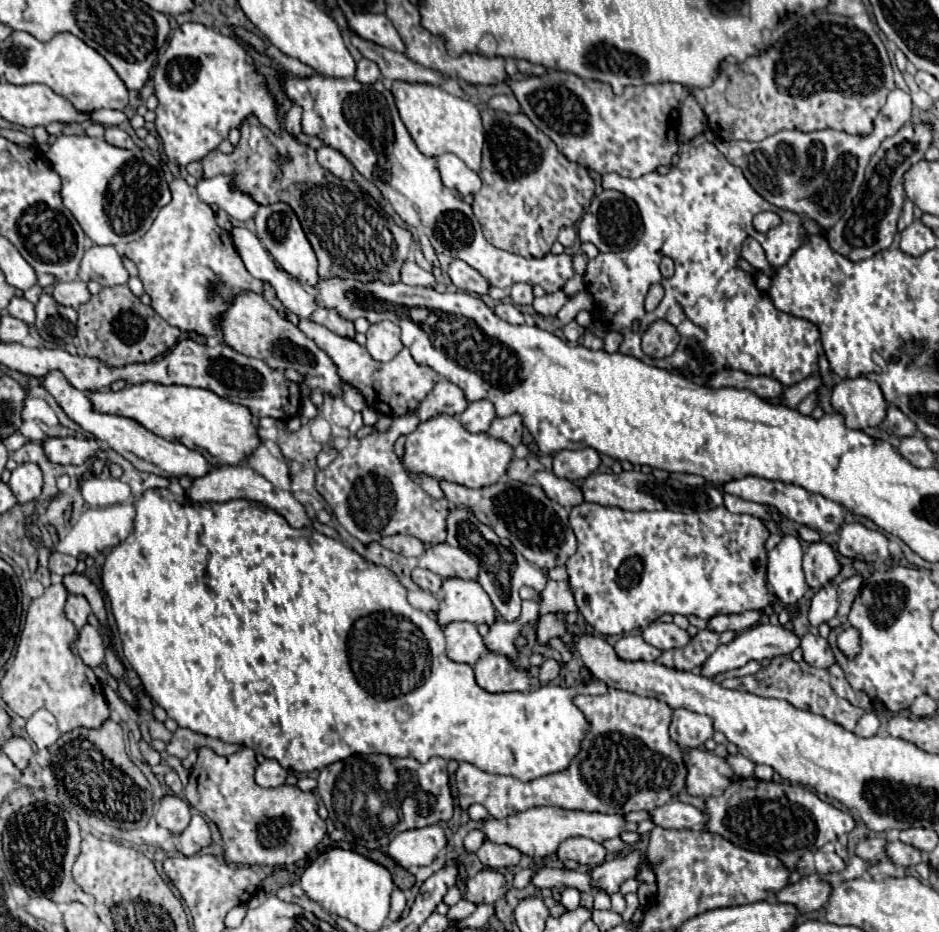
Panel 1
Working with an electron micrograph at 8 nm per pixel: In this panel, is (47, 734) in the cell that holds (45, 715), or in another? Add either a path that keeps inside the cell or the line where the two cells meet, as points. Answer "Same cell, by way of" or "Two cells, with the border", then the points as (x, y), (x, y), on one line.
Same cell, by way of (39, 723)

